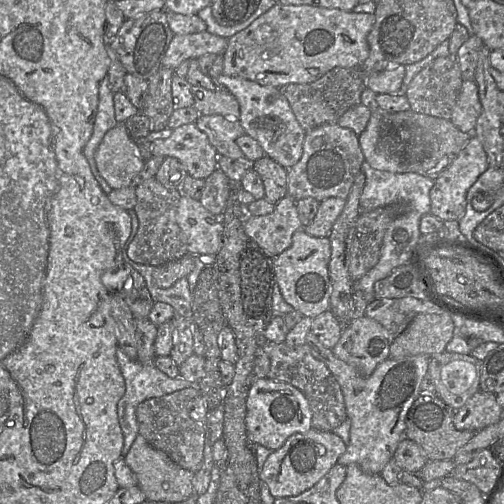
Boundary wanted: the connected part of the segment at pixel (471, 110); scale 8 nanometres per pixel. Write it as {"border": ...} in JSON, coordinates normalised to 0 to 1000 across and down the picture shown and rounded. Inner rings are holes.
{"border":[[[921,159],[895,228],[895,242],[921,264],[938,264],[956,220],[948,169],[940,159]]]}

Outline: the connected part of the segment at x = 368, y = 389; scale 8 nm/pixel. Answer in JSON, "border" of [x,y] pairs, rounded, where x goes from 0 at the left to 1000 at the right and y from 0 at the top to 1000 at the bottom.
{"border":[[[619,657],[607,667],[607,683],[673,760],[688,827],[696,835],[694,875],[669,919],[687,927],[704,919],[728,940],[754,940],[780,909],[792,877],[802,867],[808,819],[833,782],[835,758],[849,740],[853,706],[770,710],[756,718],[734,746],[720,748],[700,726],[669,710],[659,692],[645,688]]]}

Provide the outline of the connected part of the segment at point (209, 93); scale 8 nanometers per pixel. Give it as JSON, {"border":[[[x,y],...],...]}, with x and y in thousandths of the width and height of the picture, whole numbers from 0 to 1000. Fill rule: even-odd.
{"border":[[[381,171],[379,183],[385,192],[385,212],[397,228],[440,228],[474,238],[474,204],[452,179],[413,179],[399,171]]]}

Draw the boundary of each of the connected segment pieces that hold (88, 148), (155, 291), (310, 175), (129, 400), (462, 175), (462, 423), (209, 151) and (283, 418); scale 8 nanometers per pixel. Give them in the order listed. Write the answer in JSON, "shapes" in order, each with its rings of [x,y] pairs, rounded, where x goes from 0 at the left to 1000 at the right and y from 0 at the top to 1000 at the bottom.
{"shapes":[[[[212,149],[196,167],[196,200],[185,264],[167,292],[167,308],[187,339],[194,339],[188,321],[190,298],[210,262],[234,248],[228,234],[226,185],[216,175]]],[[[266,415],[252,417],[260,431],[260,462],[244,492],[246,520],[272,536],[288,556],[288,569],[298,579],[308,599],[323,599],[339,605],[349,623],[369,633],[381,633],[381,589],[389,558],[397,540],[413,524],[413,514],[425,508],[387,508],[387,530],[369,548],[349,558],[337,571],[315,571],[306,563],[302,540],[310,528],[284,526],[258,516],[252,504],[254,488],[262,480],[274,456],[274,431]]],[[[645,246],[607,260],[601,302],[587,325],[571,333],[569,387],[583,397],[619,391],[639,399],[653,391],[688,395],[722,321],[712,270],[696,256]]],[[[236,687],[230,694],[230,710],[248,754],[248,782],[232,802],[234,835],[246,865],[246,881],[242,889],[242,907],[246,909],[256,897],[258,887],[276,857],[270,825],[274,804],[298,790],[333,784],[347,776],[377,768],[383,762],[359,746],[349,750],[333,748],[329,742],[312,732],[306,722],[282,722],[274,714],[258,712]]],[[[937,268],[929,284],[919,292],[897,323],[863,355],[861,369],[853,379],[853,423],[877,438],[911,438],[923,425],[925,387],[931,373],[968,331],[972,329],[964,302],[952,278],[942,268]]],[[[944,778],[911,813],[901,817],[901,845],[911,855],[950,855],[986,839],[998,825],[984,782]]],[[[389,244],[359,248],[341,256],[335,272],[304,280],[300,304],[353,315],[387,353],[409,355],[433,333],[435,308]]],[[[536,750],[514,752],[496,766],[490,788],[488,849],[498,877],[544,895],[575,865],[619,851],[617,810],[603,782],[583,766]]]]}

